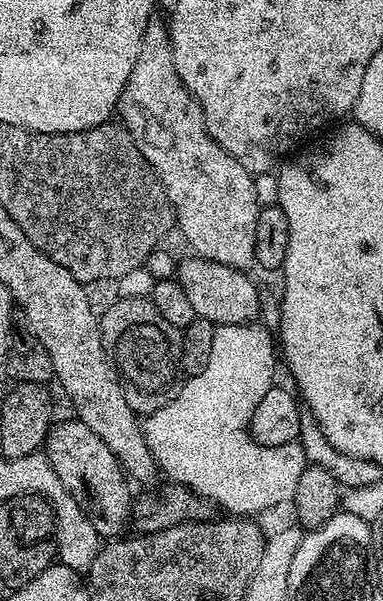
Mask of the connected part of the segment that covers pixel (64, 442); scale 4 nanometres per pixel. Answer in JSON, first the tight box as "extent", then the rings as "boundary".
{"extent":[42,419,133,539],"boundary":[[[78,419],[71,420],[57,420],[53,424],[42,446],[43,452],[50,467],[54,467],[54,475],[58,475],[65,491],[80,504],[94,531],[98,531],[104,539],[119,538],[125,532],[123,529],[129,528],[132,519],[133,486],[114,451],[110,451],[110,447],[106,447],[106,443],[102,443],[102,439],[98,439],[98,435],[86,427],[86,423]]]}

